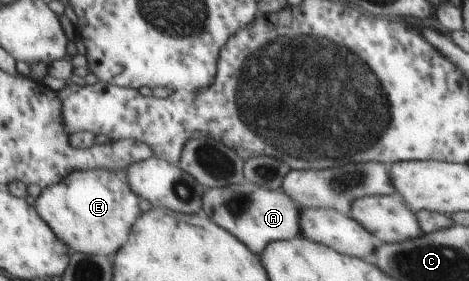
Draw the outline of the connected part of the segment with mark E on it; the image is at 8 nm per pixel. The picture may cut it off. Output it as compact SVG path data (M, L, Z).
M104 169L73 171L59 183L41 190L33 205L36 215L50 228L53 236L66 246L69 254L83 253L111 257L126 243L126 232L132 228L132 220L138 216L138 196L131 192L124 171L108 173Z

